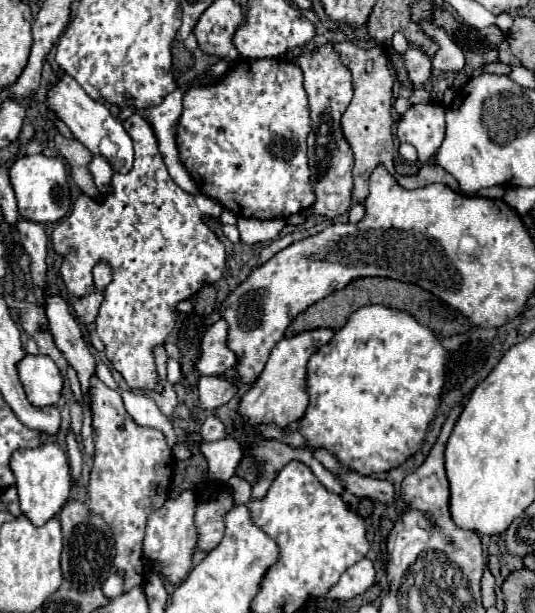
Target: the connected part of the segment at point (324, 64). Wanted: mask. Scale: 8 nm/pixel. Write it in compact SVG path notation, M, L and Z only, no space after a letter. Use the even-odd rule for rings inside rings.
M327 42L313 52L303 52L299 56L285 54L285 60L297 64L303 72L305 92L309 96L311 110L311 132L307 138L309 148L309 168L311 168L311 186L317 194L315 204L309 208L313 214L327 218L337 218L345 214L351 206L351 170L353 170L353 152L347 144L341 128L341 116L353 98L351 72L341 62L341 56L335 52L333 44Z

